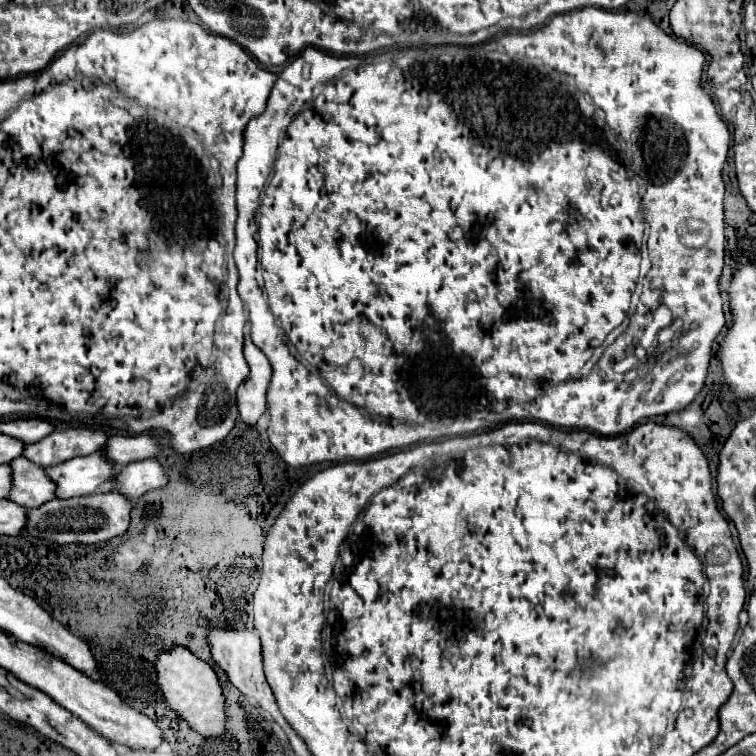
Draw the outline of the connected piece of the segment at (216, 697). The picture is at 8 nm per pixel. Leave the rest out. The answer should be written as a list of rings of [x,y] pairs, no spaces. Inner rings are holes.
[[[174,646],[168,652],[156,656],[156,682],[162,686],[164,704],[174,710],[180,718],[184,718],[196,732],[202,736],[220,736],[226,724],[224,712],[224,694],[216,680],[216,672],[210,664],[196,658],[188,648]]]

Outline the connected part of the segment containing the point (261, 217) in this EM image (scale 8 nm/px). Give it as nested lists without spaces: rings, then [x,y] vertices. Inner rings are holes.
[[[590,6],[590,8],[580,8],[580,10],[574,10],[574,11],[570,11],[570,12],[566,12],[566,13],[561,13],[561,14],[558,14],[558,15],[556,15],[556,16],[548,16],[548,18],[544,18],[544,22],[542,22],[542,14],[534,14],[534,12],[530,12],[530,14],[526,14],[526,16],[522,16],[522,18],[510,18],[510,22],[509,22],[509,24],[516,24],[516,30],[510,30],[510,28],[508,28],[508,30],[506,30],[506,28],[505,28],[505,29],[504,29],[504,30],[502,30],[502,38],[496,38],[496,42],[498,42],[498,44],[500,44],[500,48],[490,48],[490,52],[492,52],[492,54],[488,54],[488,52],[486,52],[486,42],[484,42],[484,44],[480,44],[480,46],[439,46],[439,45],[449,45],[449,44],[451,44],[451,32],[440,32],[440,38],[436,38],[436,42],[440,42],[440,44],[422,44],[422,46],[390,46],[390,48],[382,48],[382,50],[381,50],[381,52],[382,52],[382,54],[372,54],[372,56],[362,56],[362,60],[366,60],[366,64],[358,64],[358,58],[348,58],[348,56],[342,56],[342,58],[340,58],[340,56],[330,56],[330,54],[328,54],[328,52],[322,52],[322,50],[318,50],[318,48],[306,48],[306,50],[304,50],[304,52],[302,52],[302,54],[300,54],[300,56],[298,56],[298,58],[296,58],[296,60],[294,60],[294,62],[292,62],[292,64],[288,64],[288,66],[286,66],[286,70],[284,70],[284,72],[282,72],[282,74],[280,74],[280,78],[278,78],[278,82],[276,82],[276,84],[274,84],[274,88],[272,88],[272,94],[270,94],[270,98],[268,98],[268,104],[266,104],[266,110],[264,110],[264,112],[262,112],[262,114],[260,114],[260,116],[256,116],[256,118],[252,118],[252,120],[250,120],[250,122],[248,122],[248,126],[246,126],[246,132],[244,132],[244,154],[242,154],[242,158],[240,158],[240,160],[238,160],[238,190],[236,190],[236,202],[238,202],[238,222],[236,222],[236,250],[234,250],[234,258],[236,258],[236,266],[238,266],[238,272],[240,272],[240,284],[238,284],[238,294],[240,294],[240,298],[242,298],[242,302],[244,302],[244,304],[246,304],[246,306],[248,306],[248,310],[250,310],[250,322],[252,322],[252,334],[250,334],[250,336],[252,336],[252,342],[254,342],[254,344],[256,344],[256,346],[258,346],[258,348],[260,348],[260,350],[262,350],[262,352],[264,352],[264,354],[266,354],[266,358],[268,358],[268,360],[270,360],[270,364],[272,364],[272,380],[270,380],[270,386],[268,386],[268,394],[266,394],[266,396],[268,396],[268,412],[270,412],[270,426],[268,426],[268,440],[270,440],[270,444],[272,444],[272,446],[274,446],[274,448],[276,448],[276,450],[278,450],[278,454],[280,454],[280,458],[282,458],[282,460],[284,460],[284,462],[286,462],[286,464],[288,464],[288,466],[290,466],[290,468],[304,468],[304,466],[312,466],[312,464],[320,464],[320,462],[328,462],[328,460],[366,460],[366,458],[372,458],[372,456],[378,456],[378,454],[384,454],[384,452],[390,452],[390,450],[402,450],[402,448],[408,448],[408,446],[410,446],[410,444],[416,444],[416,442],[422,442],[422,440],[434,440],[434,438],[446,438],[446,436],[460,436],[460,434],[472,434],[472,432],[476,432],[476,430],[488,430],[488,428],[496,428],[496,426],[500,426],[500,422],[512,422],[512,420],[542,420],[542,422],[546,422],[546,424],[550,424],[550,426],[554,426],[554,428],[586,428],[586,430],[592,430],[592,432],[598,432],[598,434],[602,434],[602,436],[616,436],[616,434],[622,434],[622,432],[626,432],[626,430],[630,430],[630,428],[632,428],[632,426],[634,426],[634,424],[636,424],[636,422],[640,422],[640,420],[644,420],[644,418],[650,418],[650,416],[658,416],[658,414],[668,414],[668,412],[676,412],[676,410],[684,410],[684,408],[686,408],[686,406],[688,406],[688,404],[690,404],[690,402],[692,402],[692,400],[694,400],[694,398],[696,398],[696,394],[698,394],[698,392],[700,392],[700,390],[702,390],[702,386],[704,386],[704,380],[706,380],[706,370],[708,370],[708,362],[710,362],[710,350],[712,350],[712,342],[714,342],[714,340],[716,340],[716,336],[718,336],[718,334],[720,334],[720,330],[722,330],[722,328],[724,328],[724,322],[726,322],[726,320],[724,320],[724,310],[722,310],[722,296],[720,296],[720,290],[718,290],[718,278],[720,278],[720,274],[722,274],[722,266],[724,266],[724,256],[725,256],[725,241],[726,241],[726,240],[725,240],[725,236],[724,236],[724,229],[725,229],[725,222],[724,222],[724,208],[722,208],[722,200],[724,200],[724,195],[725,195],[725,184],[724,184],[724,182],[722,182],[722,168],[724,168],[724,162],[726,162],[726,154],[728,154],[728,146],[730,146],[730,132],[728,132],[728,126],[726,126],[726,122],[724,122],[724,120],[722,120],[722,118],[720,118],[720,114],[718,114],[718,110],[716,110],[716,106],[714,106],[714,102],[712,102],[712,98],[710,98],[710,96],[708,96],[708,94],[706,94],[706,90],[704,90],[704,88],[702,88],[702,68],[704,68],[704,64],[706,64],[706,54],[704,54],[704,52],[702,52],[702,50],[700,50],[700,48],[696,48],[696,46],[692,46],[692,44],[688,44],[688,42],[684,42],[684,40],[678,40],[678,38],[674,38],[674,36],[668,36],[668,34],[666,34],[666,32],[664,32],[664,30],[662,30],[662,28],[660,28],[660,26],[658,26],[658,24],[654,24],[654,20],[652,20],[652,18],[650,18],[650,16],[640,16],[640,14],[634,14],[634,12],[606,12],[606,10],[602,10],[602,8],[594,8],[594,6]],[[504,74],[510,74],[510,76],[512,76],[512,80],[504,80]],[[594,104],[596,104],[596,106],[598,106],[598,108],[602,108],[602,110],[604,110],[604,112],[606,112],[606,122],[608,122],[608,124],[618,124],[618,130],[620,130],[620,134],[622,134],[622,136],[624,136],[624,138],[626,138],[626,140],[624,140],[624,139],[623,139],[623,138],[622,138],[622,137],[621,137],[621,136],[619,136],[619,134],[618,134],[618,133],[617,133],[617,132],[616,132],[616,131],[615,131],[615,130],[613,130],[613,129],[612,129],[612,128],[610,128],[610,126],[608,126],[608,124],[606,124],[606,122],[604,122],[604,116],[602,116],[602,112],[600,112],[600,110],[598,110],[598,108],[596,108],[596,106],[594,106]],[[616,136],[617,136],[617,137],[618,137],[618,138],[619,138],[619,139],[620,139],[620,140],[619,140],[619,141],[620,141],[620,144],[621,144],[621,149],[622,149],[622,151],[623,151],[623,153],[624,153],[624,158],[623,158],[623,159],[621,159],[621,158],[620,158],[620,157],[619,157],[619,158],[617,158],[617,159],[616,159],[616,156],[614,156],[614,154],[612,154],[612,144],[616,144]],[[630,148],[631,148],[631,161],[632,161],[632,162],[634,162],[634,166],[638,166],[638,170],[640,170],[640,176],[642,176],[642,182],[644,182],[644,186],[646,186],[646,192],[644,192],[644,196],[642,196],[642,200],[640,200],[640,194],[638,194],[638,186],[634,186],[634,184],[632,184],[632,182],[630,182],[630,172],[629,172],[629,171],[630,171],[630,167],[629,167],[629,166],[626,166],[626,165],[625,165],[625,163],[624,163],[624,162],[630,162]],[[642,208],[644,208],[644,216],[646,216],[646,222],[648,222],[648,227],[649,227],[649,231],[648,231],[648,239],[647,239],[647,243],[648,243],[648,250],[649,250],[649,255],[648,255],[648,251],[647,251],[647,247],[646,247],[646,246],[645,246],[645,245],[642,245],[642,242],[644,242],[644,233],[645,233],[645,230],[646,230],[646,227],[647,227],[647,225],[646,225],[646,222],[645,222],[645,220],[644,220],[644,216],[643,216],[643,212],[642,212]],[[686,218],[698,218],[698,220],[704,220],[704,222],[706,222],[706,224],[708,224],[708,226],[710,226],[710,230],[712,230],[712,236],[710,236],[710,240],[708,240],[708,244],[706,244],[706,246],[702,246],[702,248],[698,248],[698,250],[692,250],[692,248],[688,248],[688,246],[684,246],[684,244],[682,244],[682,242],[680,242],[680,238],[678,238],[678,232],[676,232],[676,228],[678,228],[678,224],[680,224],[680,222],[684,222],[684,220],[686,220]],[[645,276],[646,276],[646,278],[650,278],[650,280],[652,280],[652,281],[651,281],[651,285],[650,285],[650,284],[649,284],[649,285],[648,285],[648,286],[646,286],[646,285],[645,285],[645,287],[644,287],[644,288],[642,288],[642,287],[643,287],[643,286],[642,286],[642,282],[641,282],[641,281],[642,281],[642,278],[644,278],[644,277],[645,277]],[[660,303],[662,303],[662,304],[666,304],[666,306],[668,306],[668,308],[670,308],[670,310],[672,310],[672,314],[674,314],[674,318],[680,318],[680,322],[682,322],[682,330],[680,330],[680,336],[678,336],[678,340],[676,340],[676,344],[674,344],[674,348],[672,348],[672,350],[670,350],[670,352],[666,352],[666,354],[664,354],[664,356],[662,356],[662,358],[660,358],[660,360],[656,360],[656,364],[654,364],[654,366],[652,366],[652,368],[650,368],[650,372],[648,372],[648,374],[646,374],[646,376],[638,376],[638,378],[636,378],[636,380],[634,380],[634,382],[630,382],[630,384],[627,384],[627,383],[626,383],[626,382],[625,382],[625,381],[624,381],[624,375],[623,375],[623,374],[622,374],[622,390],[614,390],[614,392],[612,392],[612,396],[608,396],[608,394],[602,394],[602,404],[598,404],[598,400],[596,400],[596,398],[594,398],[594,394],[552,394],[552,388],[554,388],[554,386],[556,386],[556,384],[560,384],[560,382],[566,382],[566,380],[572,380],[572,378],[578,378],[578,372],[580,372],[580,368],[582,368],[582,366],[584,366],[584,368],[587,368],[587,369],[588,369],[588,370],[589,370],[589,369],[590,369],[590,371],[592,371],[592,369],[593,369],[593,368],[594,368],[594,366],[595,366],[595,365],[596,365],[596,363],[597,363],[597,362],[598,362],[598,360],[599,360],[599,359],[600,359],[600,357],[601,357],[601,356],[602,356],[602,354],[603,354],[603,352],[604,352],[604,350],[605,350],[605,348],[606,348],[606,346],[609,346],[609,345],[610,345],[610,344],[611,344],[611,343],[613,343],[613,342],[614,342],[614,340],[615,340],[615,339],[616,339],[616,338],[617,338],[617,337],[618,337],[618,336],[619,336],[619,335],[620,335],[620,334],[622,334],[622,333],[623,333],[623,332],[624,332],[624,331],[625,331],[625,329],[626,329],[626,328],[627,328],[627,326],[628,326],[628,325],[629,325],[629,323],[630,323],[630,318],[631,318],[631,316],[641,316],[641,319],[640,319],[640,322],[641,322],[641,323],[640,323],[640,326],[643,326],[643,327],[644,327],[644,328],[647,328],[647,327],[649,327],[649,326],[650,326],[650,325],[651,325],[651,324],[652,324],[652,322],[654,322],[654,312],[653,312],[653,307],[654,307],[654,305],[659,305],[659,304],[660,304]],[[386,390],[388,390],[388,392],[390,392],[390,398],[388,398],[388,400],[390,400],[390,408],[388,408],[388,410],[390,410],[390,412],[388,412],[388,414],[386,414]],[[406,398],[408,398],[408,402],[410,402],[410,408],[412,408],[412,404],[414,404],[414,410],[410,410],[410,412],[412,412],[412,414],[408,414],[408,416],[410,416],[410,418],[408,418],[408,420],[404,420],[404,418],[402,418],[402,402],[404,402],[404,400],[406,400]]]

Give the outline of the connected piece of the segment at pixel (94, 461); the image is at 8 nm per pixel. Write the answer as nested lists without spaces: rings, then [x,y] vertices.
[[[94,452],[90,456],[50,466],[44,472],[56,484],[56,498],[74,498],[94,494],[98,486],[106,484],[114,476],[114,470],[116,466],[110,464],[102,452]]]

